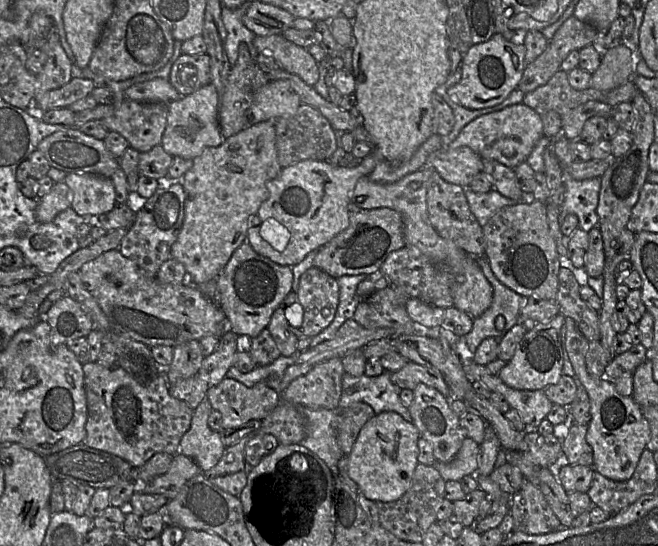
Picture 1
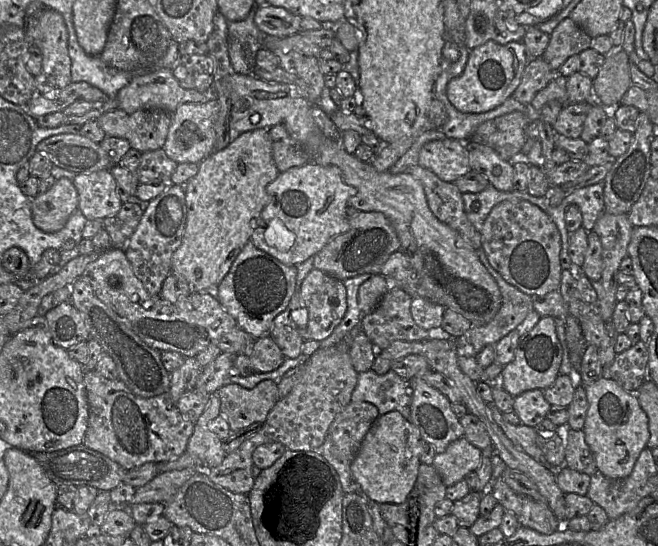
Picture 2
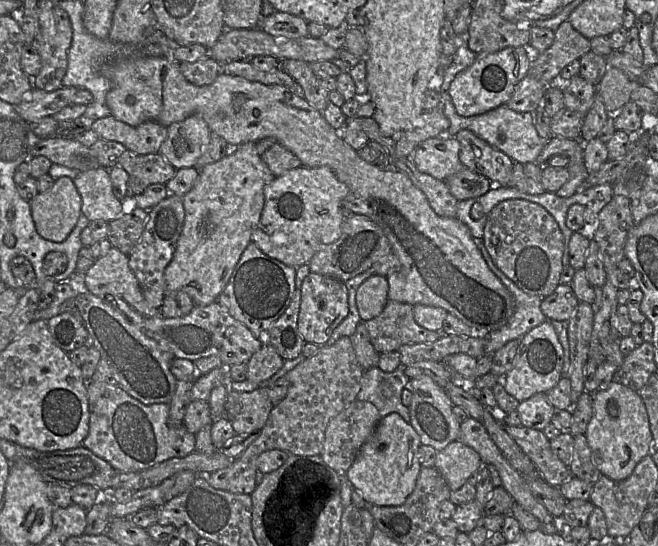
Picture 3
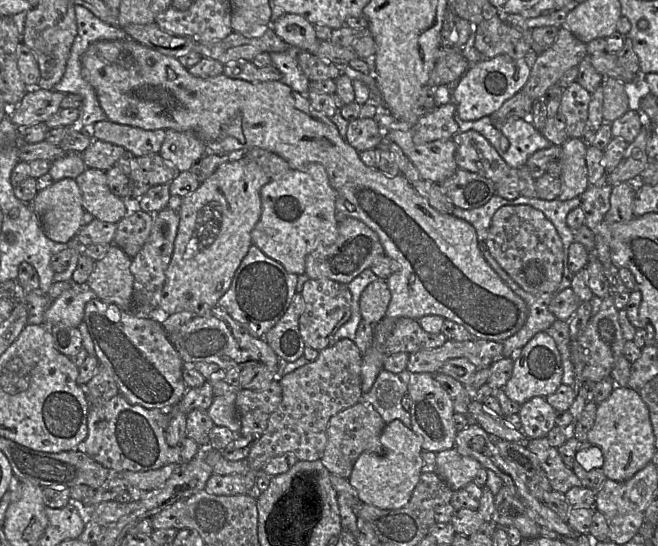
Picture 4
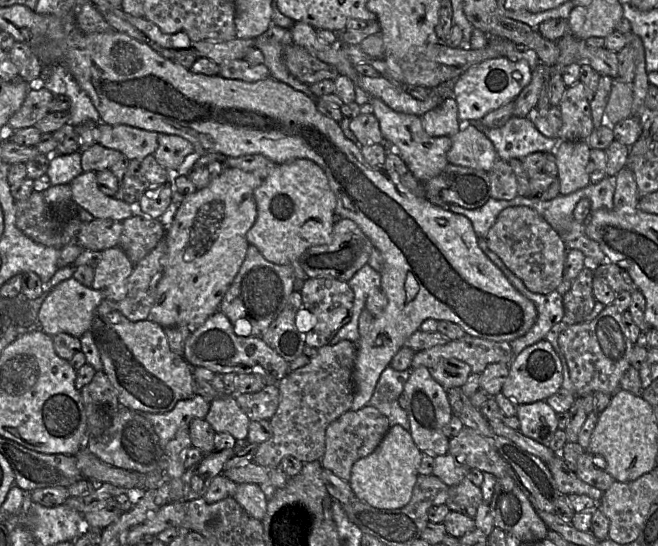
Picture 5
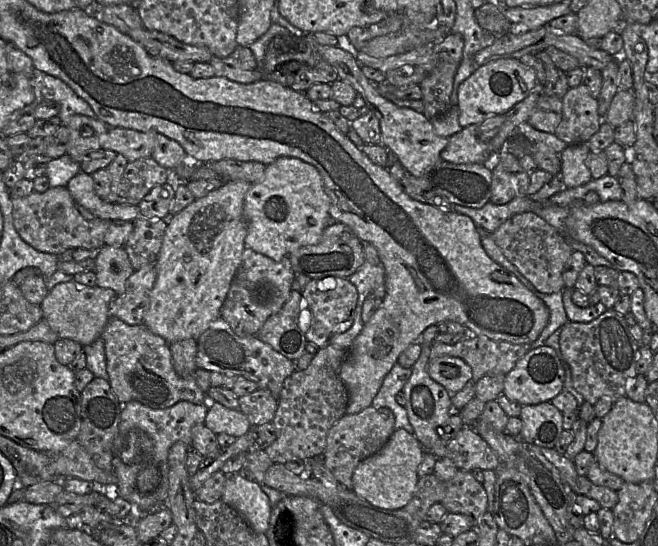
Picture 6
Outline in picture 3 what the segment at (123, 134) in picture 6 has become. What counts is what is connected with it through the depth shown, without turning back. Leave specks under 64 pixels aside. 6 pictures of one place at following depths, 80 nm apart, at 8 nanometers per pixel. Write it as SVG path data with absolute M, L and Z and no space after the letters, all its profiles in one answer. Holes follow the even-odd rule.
M112 115L95 120L90 128L99 139L119 142L139 156L158 153L168 132L167 127L154 121L130 126Z

